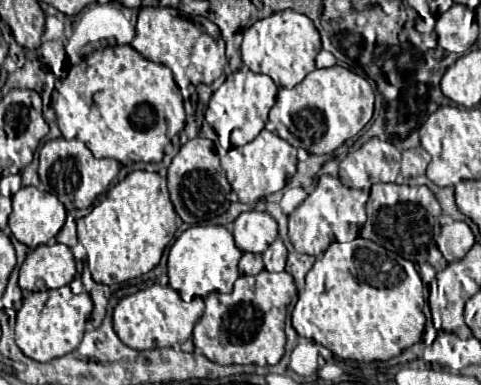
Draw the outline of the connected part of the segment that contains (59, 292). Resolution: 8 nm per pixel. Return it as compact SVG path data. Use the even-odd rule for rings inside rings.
M68 285L54 291L50 289L30 293L16 314L16 345L22 349L24 355L28 355L34 361L46 363L56 357L62 357L80 345L90 313L92 313L90 295L88 293L74 295Z

